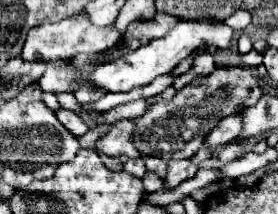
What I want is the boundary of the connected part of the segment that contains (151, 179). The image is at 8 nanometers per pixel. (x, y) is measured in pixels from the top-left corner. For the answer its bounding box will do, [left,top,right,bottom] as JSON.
[142,172,164,192]

